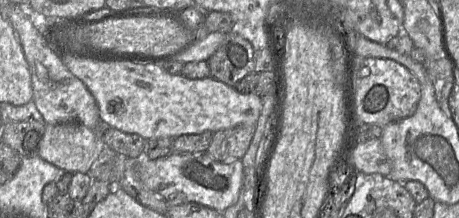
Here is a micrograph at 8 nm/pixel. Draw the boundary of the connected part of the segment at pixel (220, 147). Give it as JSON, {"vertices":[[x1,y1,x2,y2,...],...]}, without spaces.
{"vertices":[[237,126,213,134,208,155,219,162,231,163,246,154,255,132,255,126]]}

